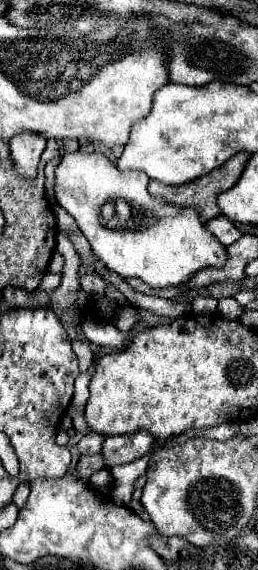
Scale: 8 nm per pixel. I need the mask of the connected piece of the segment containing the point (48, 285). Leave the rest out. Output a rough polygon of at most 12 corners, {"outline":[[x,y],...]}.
{"outline":[[46,274],[35,292],[45,294],[59,286],[61,274]]}

